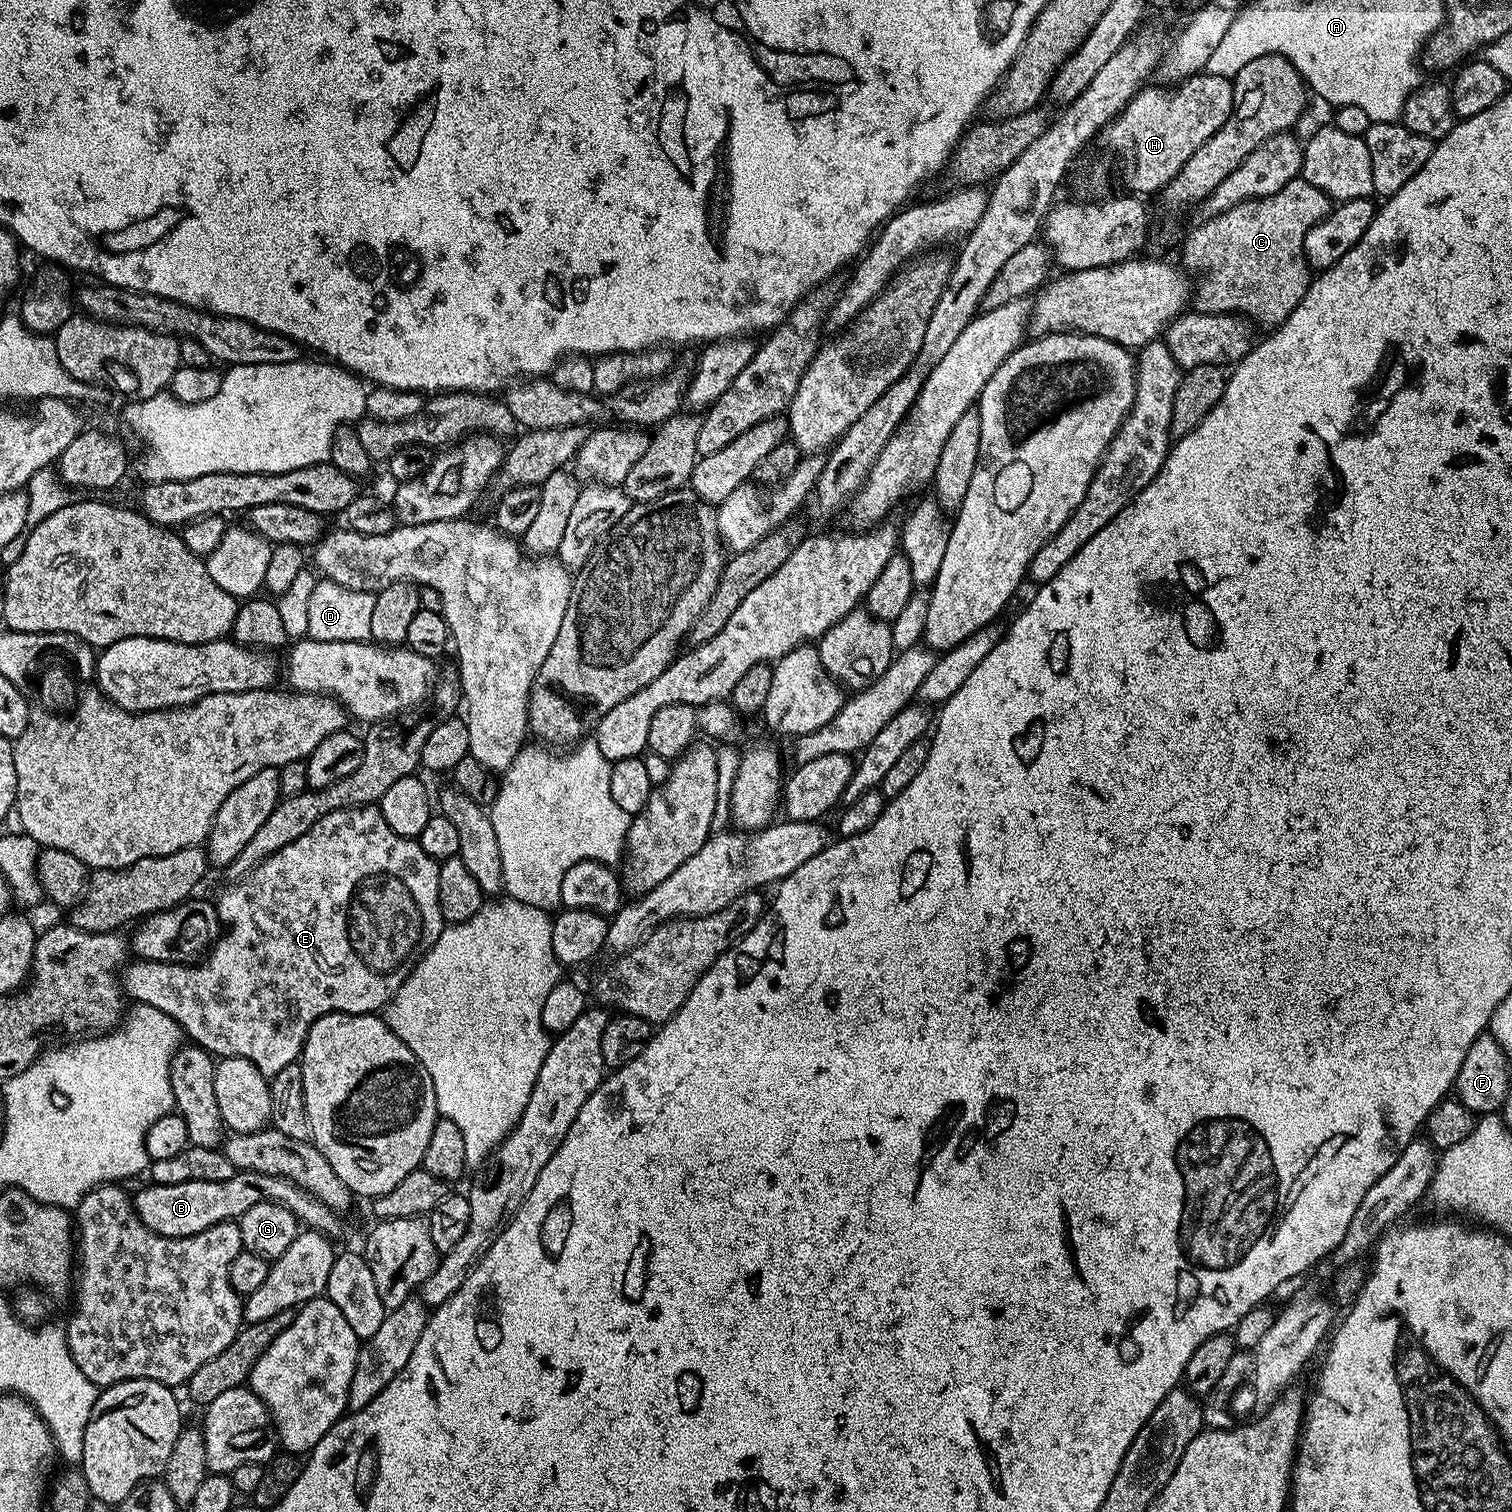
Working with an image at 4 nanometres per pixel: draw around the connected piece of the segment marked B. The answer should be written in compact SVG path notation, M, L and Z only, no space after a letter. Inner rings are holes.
M237 1171L234 1178L226 1178L226 1182L178 1182L177 1184L152 1182L149 1185L149 1188L142 1189L138 1194L135 1193L134 1210L146 1227L154 1230L154 1234L166 1238L186 1238L194 1234L202 1234L202 1230L210 1230L210 1226L218 1226L227 1220L239 1221L240 1216L246 1214L246 1210L250 1210L250 1206L258 1206L258 1202L266 1202L267 1200L286 1206L286 1210L290 1210L290 1214L294 1214L305 1229L321 1232L322 1235L329 1238L336 1238L340 1232L341 1217L337 1213L331 1212L325 1204L318 1202L318 1198L314 1198L294 1182L270 1174Z

